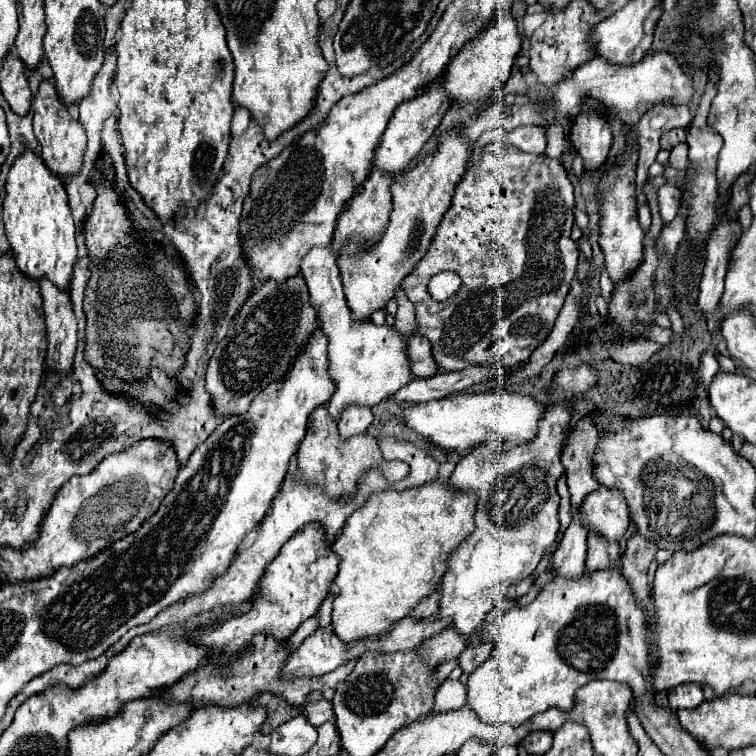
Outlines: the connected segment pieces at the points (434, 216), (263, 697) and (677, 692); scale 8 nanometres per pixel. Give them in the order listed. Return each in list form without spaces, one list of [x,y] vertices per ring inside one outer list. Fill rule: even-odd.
[[[460,130],[442,134],[440,144],[432,156],[424,158],[414,170],[394,176],[392,212],[380,242],[370,250],[344,248],[344,256],[338,258],[344,294],[348,306],[352,308],[352,316],[356,314],[358,320],[366,320],[372,312],[384,308],[384,304],[394,296],[394,288],[404,280],[404,276],[408,276],[408,272],[412,272],[412,266],[416,266],[420,256],[424,256],[428,250],[432,232],[436,232],[440,216],[444,216],[448,210],[452,192],[458,180],[464,176],[472,154],[472,148],[464,148],[456,136],[460,136]]]
[[[270,692],[260,694],[260,702],[258,702],[258,700],[252,702],[252,706],[258,706],[258,704],[260,704],[264,710],[268,710],[268,712],[266,712],[266,722],[262,724],[262,730],[260,730],[262,734],[270,734],[276,726],[280,726],[280,724],[284,724],[284,722],[288,722],[290,718],[294,718],[294,716],[300,714],[298,708],[286,704],[282,698],[278,698],[278,696],[270,694]]]
[[[680,684],[678,688],[672,688],[668,692],[668,704],[670,710],[680,710],[680,708],[696,708],[704,700],[702,696],[702,686],[700,684]]]

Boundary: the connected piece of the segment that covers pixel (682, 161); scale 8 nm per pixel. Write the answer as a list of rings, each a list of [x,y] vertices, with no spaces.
[[[682,142],[682,144],[672,148],[670,166],[678,168],[678,170],[686,170],[686,166],[688,166],[688,144],[686,142]]]

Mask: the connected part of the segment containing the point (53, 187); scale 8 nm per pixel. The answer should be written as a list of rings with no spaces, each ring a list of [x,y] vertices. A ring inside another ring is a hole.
[[[24,150],[14,164],[8,170],[6,176],[6,198],[2,204],[2,218],[6,226],[6,236],[10,242],[12,252],[18,258],[18,268],[24,272],[28,278],[50,278],[58,288],[68,288],[70,278],[72,278],[72,268],[76,262],[76,240],[74,240],[74,222],[72,222],[72,212],[68,204],[68,196],[64,190],[64,182],[60,176],[50,172],[46,164],[42,162],[40,156],[36,156],[32,150]]]

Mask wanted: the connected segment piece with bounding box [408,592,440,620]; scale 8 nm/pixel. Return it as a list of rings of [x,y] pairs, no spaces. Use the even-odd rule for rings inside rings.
[[[434,592],[434,594],[422,598],[422,600],[414,606],[414,610],[408,612],[408,616],[410,616],[410,618],[416,618],[416,620],[434,616],[434,614],[436,614],[436,608],[438,608],[438,600],[440,600],[440,592]]]

